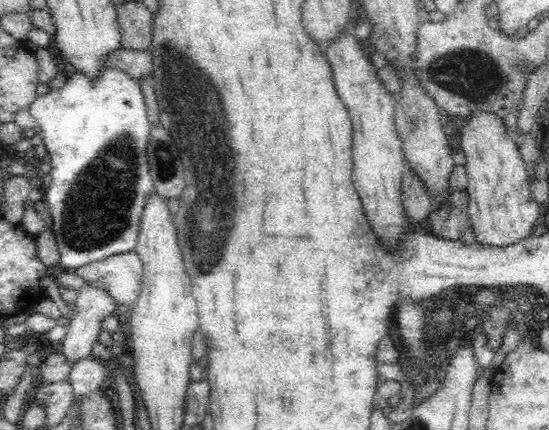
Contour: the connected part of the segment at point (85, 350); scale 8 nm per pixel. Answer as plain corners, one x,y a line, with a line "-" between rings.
86,283
77,295
77,313
71,319
58,348
72,365
91,355
92,347
102,328
100,321
105,317
117,315
114,312
117,303
108,292

